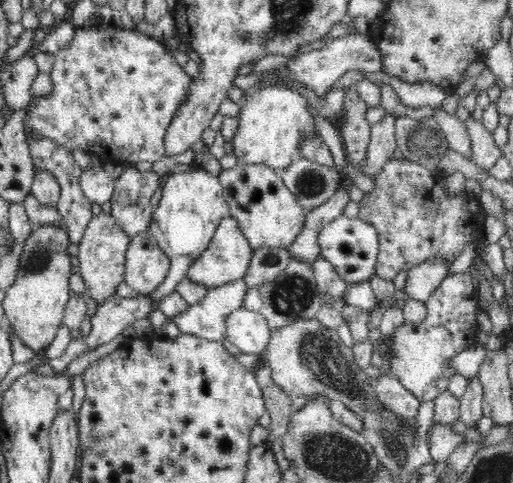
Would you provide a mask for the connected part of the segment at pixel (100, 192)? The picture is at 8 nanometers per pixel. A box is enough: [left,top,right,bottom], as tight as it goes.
[80,165,114,205]

